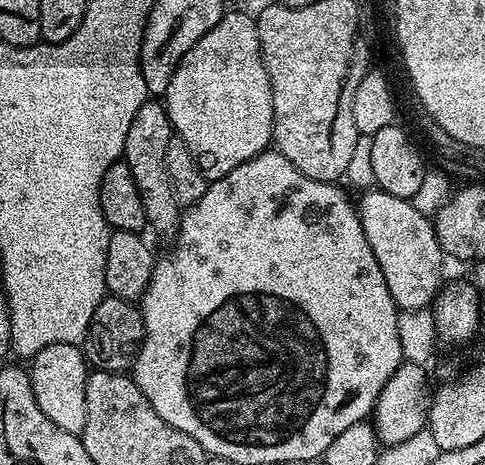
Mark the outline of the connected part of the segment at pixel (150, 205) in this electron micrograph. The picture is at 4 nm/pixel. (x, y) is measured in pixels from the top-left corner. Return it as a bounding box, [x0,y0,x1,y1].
[122,99,181,238]

